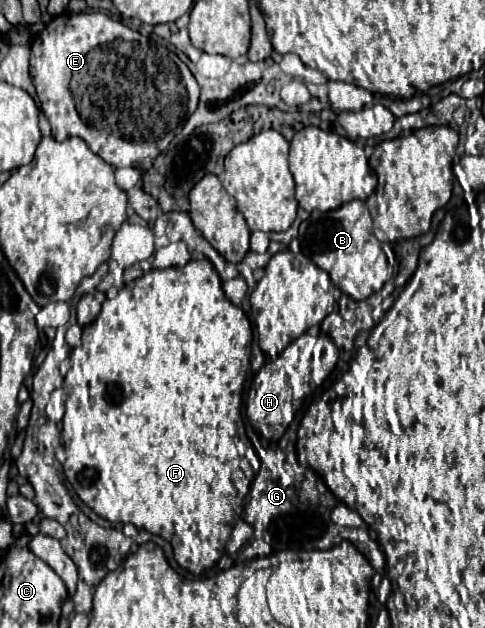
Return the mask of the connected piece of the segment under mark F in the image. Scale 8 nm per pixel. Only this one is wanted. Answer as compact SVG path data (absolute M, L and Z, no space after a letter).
M191 259L185 267L151 269L143 277L135 279L131 285L117 291L115 297L105 299L99 317L83 327L81 347L73 349L69 355L71 369L64 377L62 389L67 395L63 417L63 447L67 461L63 471L73 485L79 499L89 505L99 517L111 523L133 523L137 529L145 529L153 535L161 535L173 545L175 561L193 575L201 575L211 569L225 553L231 529L235 521L241 519L243 502L252 479L258 473L261 460L246 436L243 415L243 384L250 368L251 323L241 307L227 301L219 273L209 259Z

